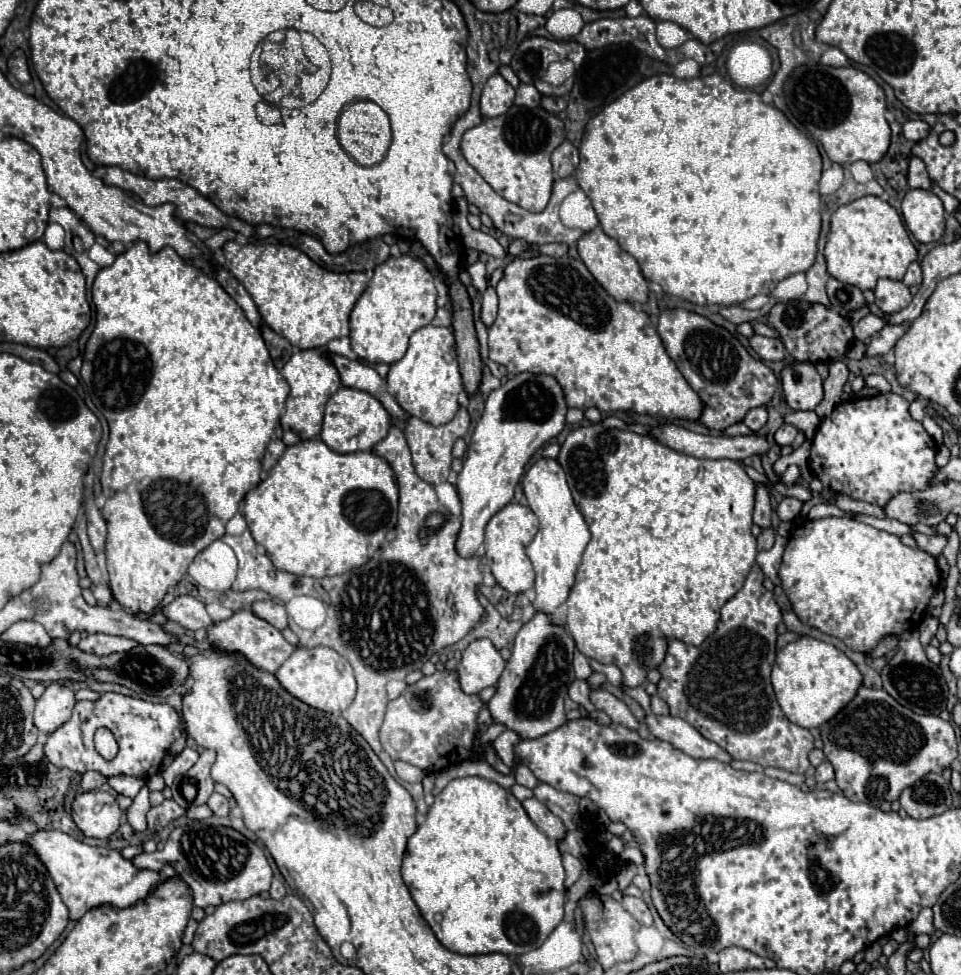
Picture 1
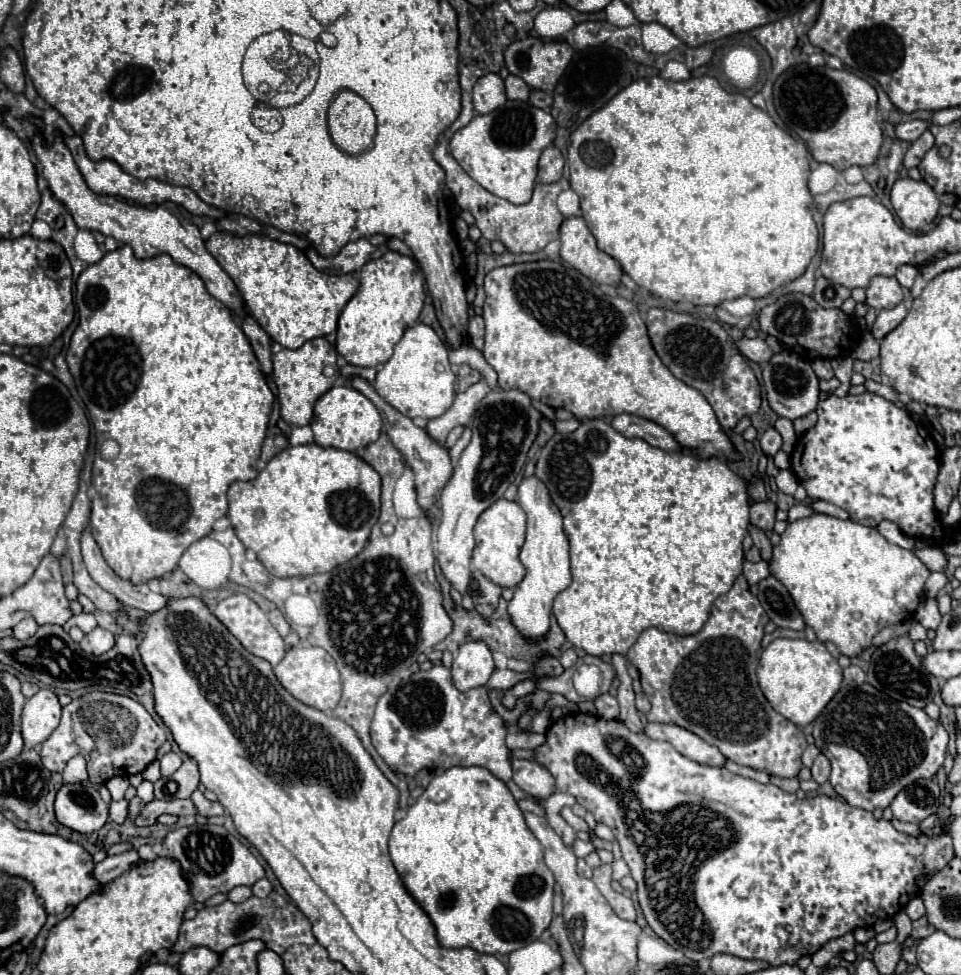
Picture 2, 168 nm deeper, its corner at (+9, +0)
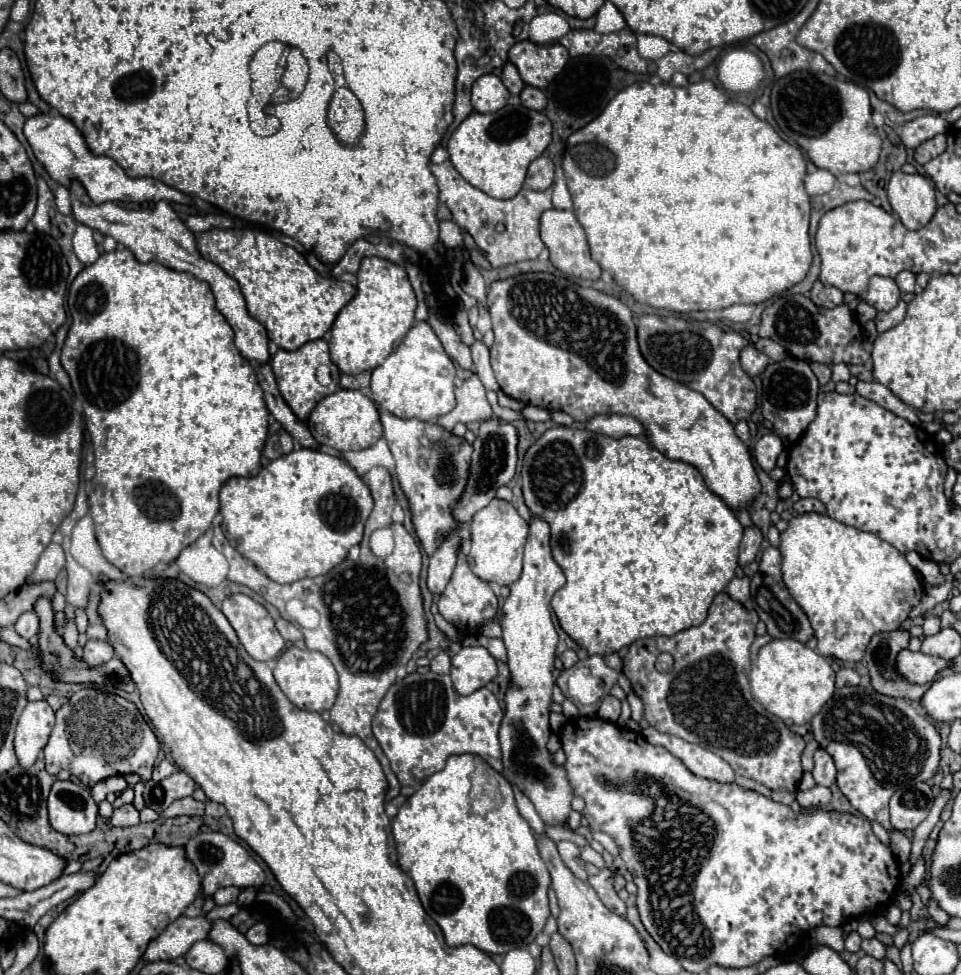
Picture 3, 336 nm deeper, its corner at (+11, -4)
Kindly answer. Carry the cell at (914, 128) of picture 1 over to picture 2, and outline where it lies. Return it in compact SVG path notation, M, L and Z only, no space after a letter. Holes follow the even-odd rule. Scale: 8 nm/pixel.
M908 120L908 122L900 122L896 126L896 136L904 142L914 142L922 136L924 130L930 128L930 120Z

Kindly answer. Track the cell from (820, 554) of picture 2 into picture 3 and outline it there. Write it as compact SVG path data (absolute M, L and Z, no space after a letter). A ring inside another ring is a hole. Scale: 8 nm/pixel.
M828 514L794 516L788 522L788 528L780 534L780 554L784 584L796 604L806 612L814 628L818 654L832 656L842 662L860 662L872 636L878 632L896 630L924 594L924 582L920 574L906 562L904 554L882 538L846 526Z

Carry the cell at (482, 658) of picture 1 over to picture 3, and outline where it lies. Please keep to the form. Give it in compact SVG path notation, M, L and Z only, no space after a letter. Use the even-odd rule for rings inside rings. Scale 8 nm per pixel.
M480 646L462 648L456 654L456 662L452 656L450 678L454 682L454 688L462 696L468 696L478 688L486 686L494 676L496 676L496 660L490 656L486 648Z

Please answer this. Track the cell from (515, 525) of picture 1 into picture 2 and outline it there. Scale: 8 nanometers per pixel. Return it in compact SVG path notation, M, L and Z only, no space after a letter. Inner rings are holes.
M506 498L494 502L480 514L474 526L474 538L476 538L476 548L472 552L474 568L478 568L486 578L490 578L494 584L502 588L516 586L518 582L522 582L526 570L518 554L524 542L524 534L526 534L526 512L516 502L510 502Z

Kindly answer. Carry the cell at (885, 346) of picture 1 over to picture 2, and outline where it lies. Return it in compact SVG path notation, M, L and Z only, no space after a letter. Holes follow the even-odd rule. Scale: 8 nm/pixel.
M898 304L896 308L890 308L890 310L882 310L872 326L872 334L876 340L882 340L888 332L892 332L906 316L906 306L904 304Z

